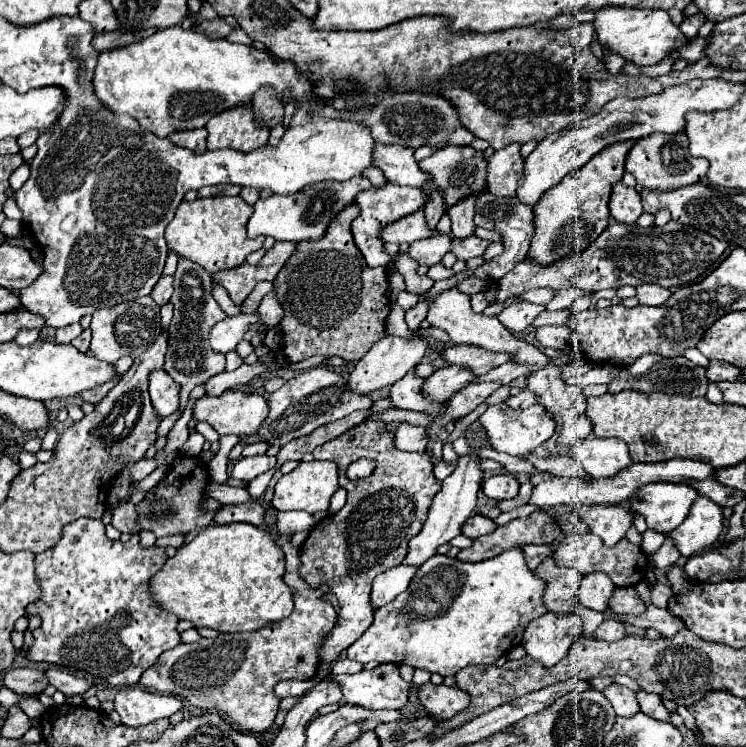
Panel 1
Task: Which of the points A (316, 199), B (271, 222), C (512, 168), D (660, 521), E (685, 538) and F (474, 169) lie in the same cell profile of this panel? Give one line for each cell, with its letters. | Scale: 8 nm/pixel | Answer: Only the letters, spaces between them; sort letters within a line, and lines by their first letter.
A B
C
D
E
F

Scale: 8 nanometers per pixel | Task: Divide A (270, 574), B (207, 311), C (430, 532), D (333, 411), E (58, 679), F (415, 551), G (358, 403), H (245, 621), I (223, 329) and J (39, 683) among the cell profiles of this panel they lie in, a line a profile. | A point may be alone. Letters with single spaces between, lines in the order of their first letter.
A H
B
C F
D G
E
I
J

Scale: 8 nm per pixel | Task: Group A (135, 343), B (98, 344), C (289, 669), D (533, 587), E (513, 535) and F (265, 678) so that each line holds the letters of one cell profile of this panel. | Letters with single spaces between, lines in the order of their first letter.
A B
C F
D
E

